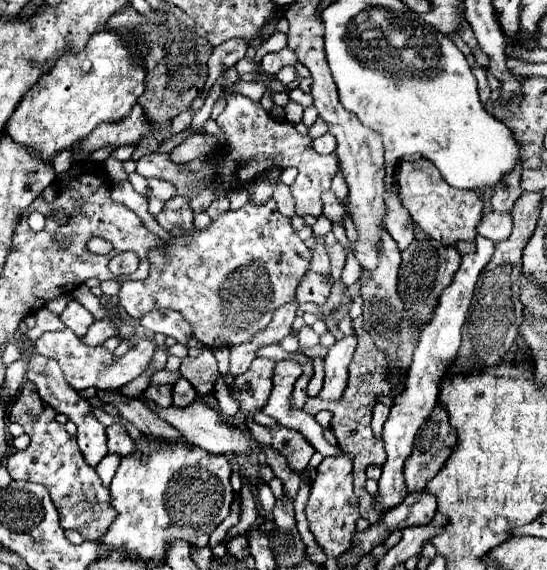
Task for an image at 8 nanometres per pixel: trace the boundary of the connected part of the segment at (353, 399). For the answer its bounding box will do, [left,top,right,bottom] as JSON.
[304,317,400,523]

